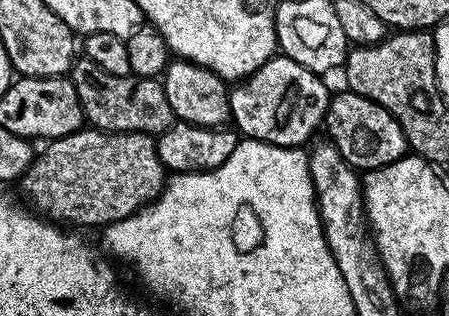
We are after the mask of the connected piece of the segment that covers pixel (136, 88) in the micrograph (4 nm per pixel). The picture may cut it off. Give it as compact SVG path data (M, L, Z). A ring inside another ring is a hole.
M84 57L74 62L71 78L75 85L75 93L79 93L79 101L85 111L86 120L102 131L118 133L138 131L156 137L162 135L175 121L164 86L156 78L143 79L132 73L127 75L107 73L99 69L95 61Z

